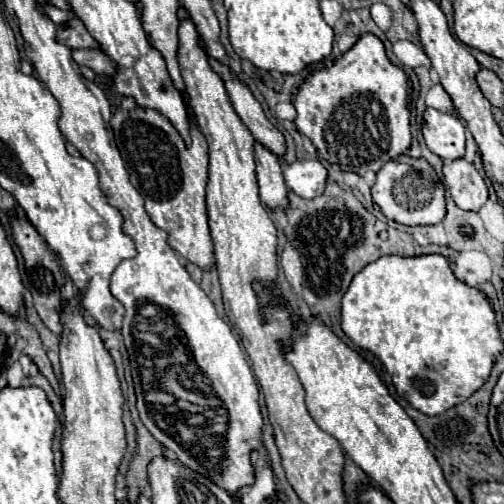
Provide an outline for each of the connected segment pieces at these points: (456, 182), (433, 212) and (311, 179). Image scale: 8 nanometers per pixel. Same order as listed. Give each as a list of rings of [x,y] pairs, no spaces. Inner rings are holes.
[[[454,159],[446,161],[442,171],[454,203],[466,211],[480,211],[488,199],[488,189],[476,167],[466,159]]]
[[[408,159],[402,161],[388,161],[380,171],[378,171],[378,179],[376,185],[372,187],[372,197],[374,203],[382,209],[382,213],[396,221],[396,223],[404,223],[404,225],[436,225],[444,219],[446,215],[446,203],[444,203],[444,185],[440,181],[436,181],[436,173],[434,169],[420,159],[422,167],[420,171],[412,167],[412,163]]]
[[[302,159],[290,165],[284,165],[284,181],[290,191],[304,199],[312,199],[324,191],[326,185],[326,169],[316,159]]]

